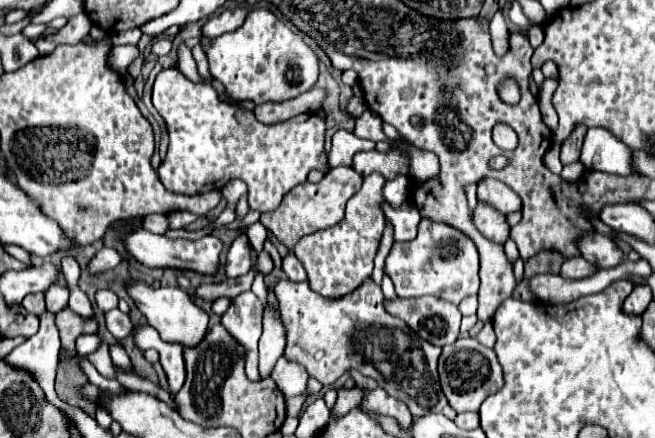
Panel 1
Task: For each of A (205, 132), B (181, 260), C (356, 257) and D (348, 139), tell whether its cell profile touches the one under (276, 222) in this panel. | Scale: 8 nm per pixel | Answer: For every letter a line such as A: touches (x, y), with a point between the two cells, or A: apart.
A: touches (283, 196)
B: apart
C: touches (333, 224)
D: touches (340, 165)

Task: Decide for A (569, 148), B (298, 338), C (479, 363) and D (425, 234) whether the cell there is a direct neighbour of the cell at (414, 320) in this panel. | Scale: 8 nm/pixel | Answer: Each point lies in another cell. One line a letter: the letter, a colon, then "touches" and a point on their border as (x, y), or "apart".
A: apart
B: touches (409, 326)
C: touches (452, 343)
D: touches (429, 294)

